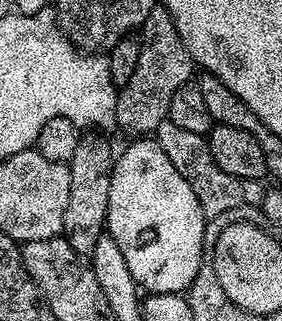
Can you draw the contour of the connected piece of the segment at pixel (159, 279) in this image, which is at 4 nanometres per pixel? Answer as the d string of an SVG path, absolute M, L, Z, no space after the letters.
M135 141L120 157L118 154L114 158L105 229L117 247L121 247L121 255L125 255L125 263L129 266L136 285L148 294L182 294L193 283L199 265L205 259L203 224L205 218L197 203L197 195L193 195L193 187L181 179L181 171L169 163L169 155L161 151L158 141Z

